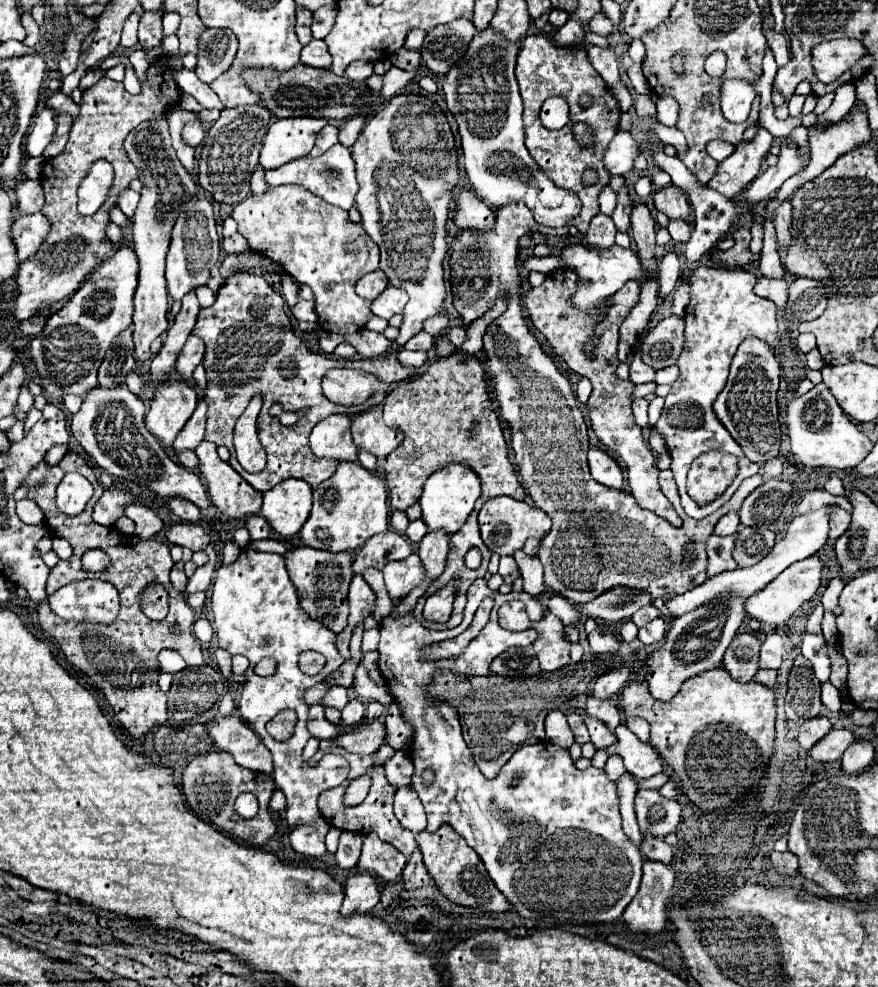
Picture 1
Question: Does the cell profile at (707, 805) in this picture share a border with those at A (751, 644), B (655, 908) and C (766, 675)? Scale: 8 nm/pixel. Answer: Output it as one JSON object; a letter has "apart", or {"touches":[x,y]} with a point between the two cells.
{"A":{"touches":[733,677]},"B":"apart","C":{"touches":[762,684]}}

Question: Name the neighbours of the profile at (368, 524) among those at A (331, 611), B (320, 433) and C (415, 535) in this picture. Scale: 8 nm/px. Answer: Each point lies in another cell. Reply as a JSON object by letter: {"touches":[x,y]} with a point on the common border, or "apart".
{"A":{"touches":[324,549]},"B":{"touches":[348,460]},"C":"apart"}

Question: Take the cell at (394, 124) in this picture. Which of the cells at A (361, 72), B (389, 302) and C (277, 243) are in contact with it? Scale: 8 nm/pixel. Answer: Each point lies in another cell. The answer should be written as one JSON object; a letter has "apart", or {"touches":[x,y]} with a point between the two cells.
{"A":"apart","B":{"touches":[405,293]},"C":{"touches":[373,241]}}

